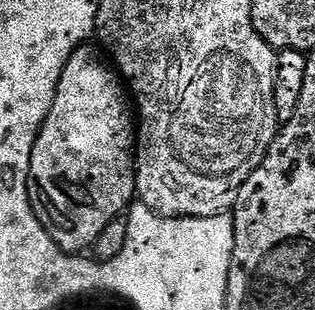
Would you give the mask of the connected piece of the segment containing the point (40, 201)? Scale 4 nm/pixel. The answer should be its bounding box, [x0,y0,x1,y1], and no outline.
[28,45,138,249]

